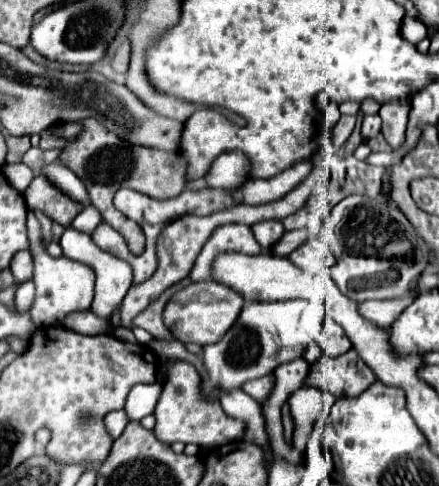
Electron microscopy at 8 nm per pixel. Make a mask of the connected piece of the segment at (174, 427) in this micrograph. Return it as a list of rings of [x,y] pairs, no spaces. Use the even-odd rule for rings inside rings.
[[[160,360],[168,368],[168,378],[164,382],[162,394],[158,398],[158,404],[154,408],[154,434],[162,442],[184,442],[184,444],[198,444],[200,448],[218,448],[224,444],[230,444],[244,436],[246,424],[242,420],[236,420],[228,416],[220,402],[208,402],[204,398],[204,392],[200,390],[200,376],[196,368],[182,360]]]

